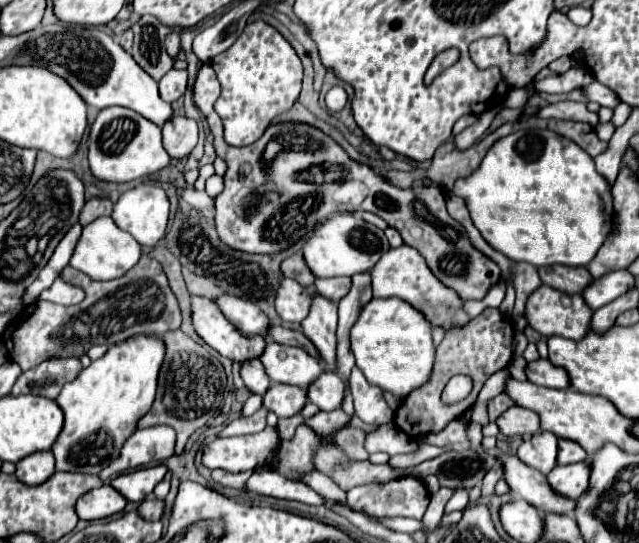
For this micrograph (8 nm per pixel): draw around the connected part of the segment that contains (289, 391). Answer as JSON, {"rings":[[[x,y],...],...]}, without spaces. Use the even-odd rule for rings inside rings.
{"rings":[[[273,383],[263,395],[263,405],[271,409],[277,417],[293,417],[307,403],[307,391],[295,385]]]}

